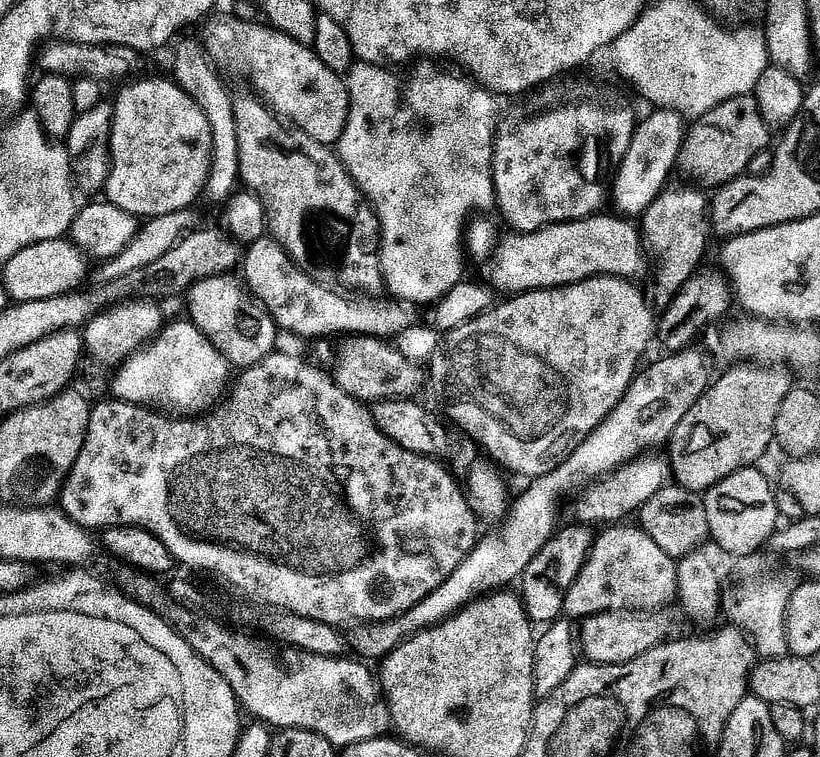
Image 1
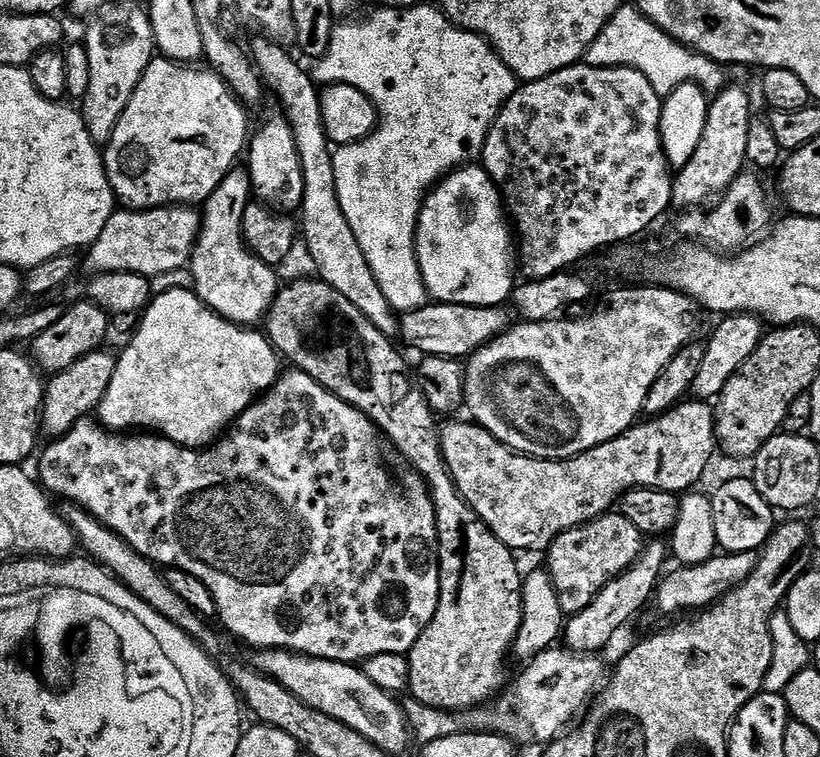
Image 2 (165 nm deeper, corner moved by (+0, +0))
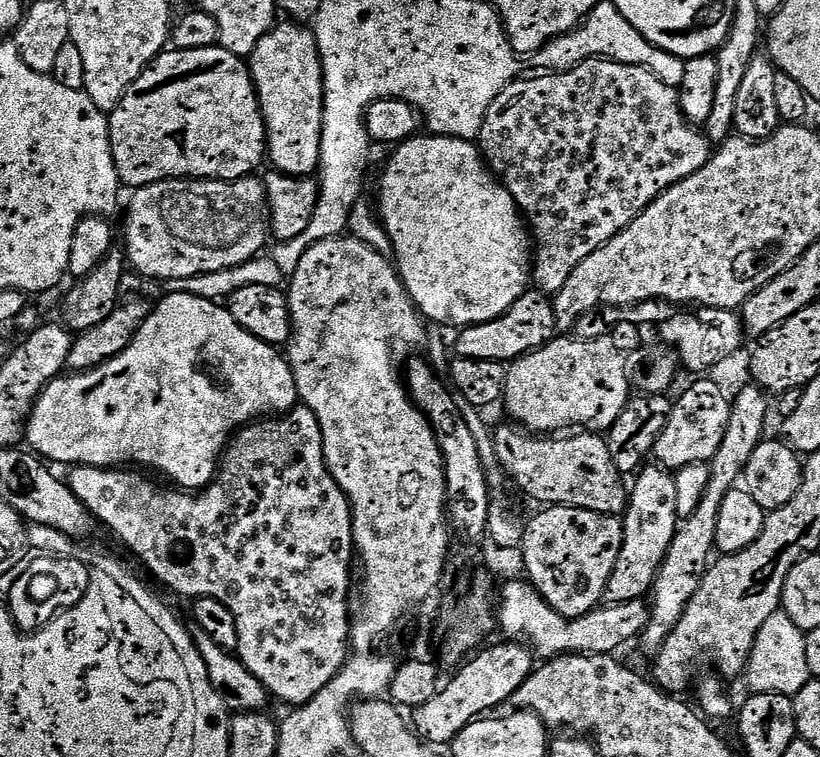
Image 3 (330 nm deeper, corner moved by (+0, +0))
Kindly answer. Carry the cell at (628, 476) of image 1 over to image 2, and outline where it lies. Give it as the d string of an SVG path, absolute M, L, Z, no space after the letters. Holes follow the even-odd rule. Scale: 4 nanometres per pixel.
M695 398L685 399L662 416L645 419L645 424L637 422L618 438L602 446L594 446L569 460L535 460L532 456L524 456L513 448L507 448L479 424L456 419L460 418L449 419L452 421L439 429L440 449L446 458L446 466L464 501L507 548L517 553L543 553L562 533L578 528L587 521L597 520L599 516L609 515L617 507L620 497L633 488L657 488L677 494L695 489L712 460L712 451L718 448L713 405Z

